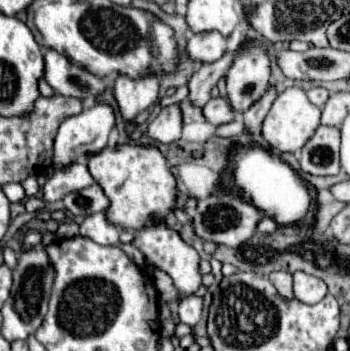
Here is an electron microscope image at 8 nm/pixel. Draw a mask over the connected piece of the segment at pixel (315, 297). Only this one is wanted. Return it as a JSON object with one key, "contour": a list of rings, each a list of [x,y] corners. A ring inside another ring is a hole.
{"contour":[[[301,271],[293,273],[293,293],[301,303],[311,305],[311,303],[321,301],[325,297],[325,289],[327,289],[327,285],[313,275],[307,275]]]}

